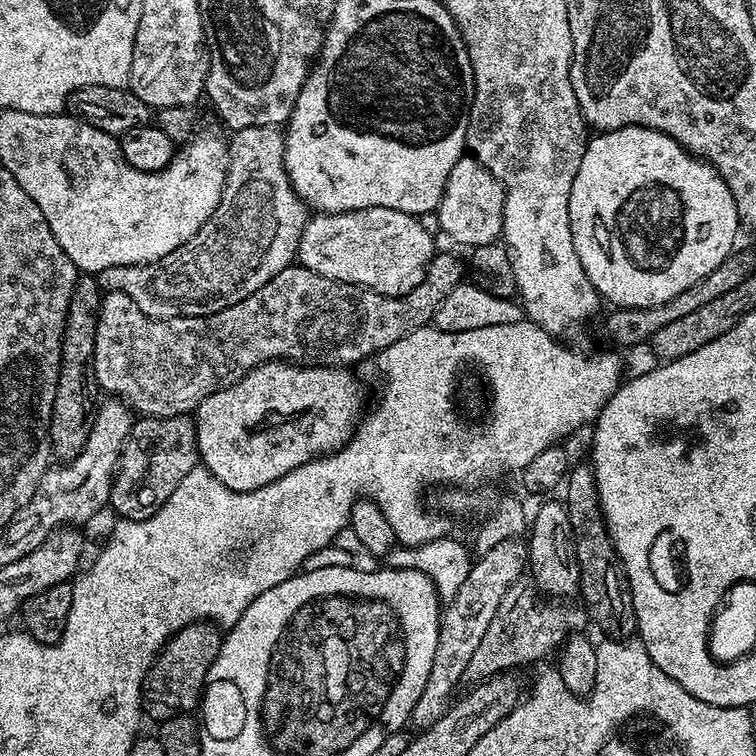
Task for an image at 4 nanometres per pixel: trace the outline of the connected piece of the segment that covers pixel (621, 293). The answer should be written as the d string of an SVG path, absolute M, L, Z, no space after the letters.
M637 124L620 130L600 132L589 139L586 150L582 154L582 166L578 166L578 174L574 174L574 186L570 186L568 209L570 210L570 234L574 238L574 250L578 254L578 262L582 262L582 270L586 270L586 278L590 278L597 294L607 303L609 300L610 303L616 304L612 306L617 309L649 308L650 306L663 309L674 298L678 298L678 294L690 290L690 286L706 278L706 274L722 266L722 262L727 256L731 256L737 247L736 231L741 231L742 228L740 215L734 206L734 198L724 179L713 171L711 165L704 164L691 152L687 152L674 138L655 132L652 128L640 128Z

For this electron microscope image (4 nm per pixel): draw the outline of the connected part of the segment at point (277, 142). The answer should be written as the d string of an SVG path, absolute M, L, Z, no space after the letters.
M255 124L239 129L235 134L237 136L230 140L228 177L224 180L220 201L198 234L155 264L110 266L95 273L97 289L105 293L126 294L126 298L130 298L130 302L134 302L141 314L150 320L209 316L226 306L234 306L234 302L242 302L242 298L248 296L248 268L260 260L260 252L264 252L264 248L268 248L268 240L272 240L272 224L276 224L276 220L272 220L272 208L276 208L276 204L272 204L272 196L280 196L280 192L284 192L288 171L284 169L284 138L279 127Z

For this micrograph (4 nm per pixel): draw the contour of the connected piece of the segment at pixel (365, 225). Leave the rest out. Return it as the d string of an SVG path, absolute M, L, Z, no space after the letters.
M368 207L358 211L316 214L306 223L297 257L303 267L319 276L342 281L344 284L374 289L384 295L399 295L406 288L405 284L402 284L402 273L412 274L428 265L424 260L428 244L422 242L422 229L426 226L419 217L389 207Z

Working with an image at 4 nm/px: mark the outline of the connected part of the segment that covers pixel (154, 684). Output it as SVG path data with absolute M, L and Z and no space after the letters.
M212 622L192 624L173 635L156 659L151 661L142 689L142 712L147 719L149 716L155 722L163 722L191 713L199 705L206 674L220 649L222 632L219 630Z

